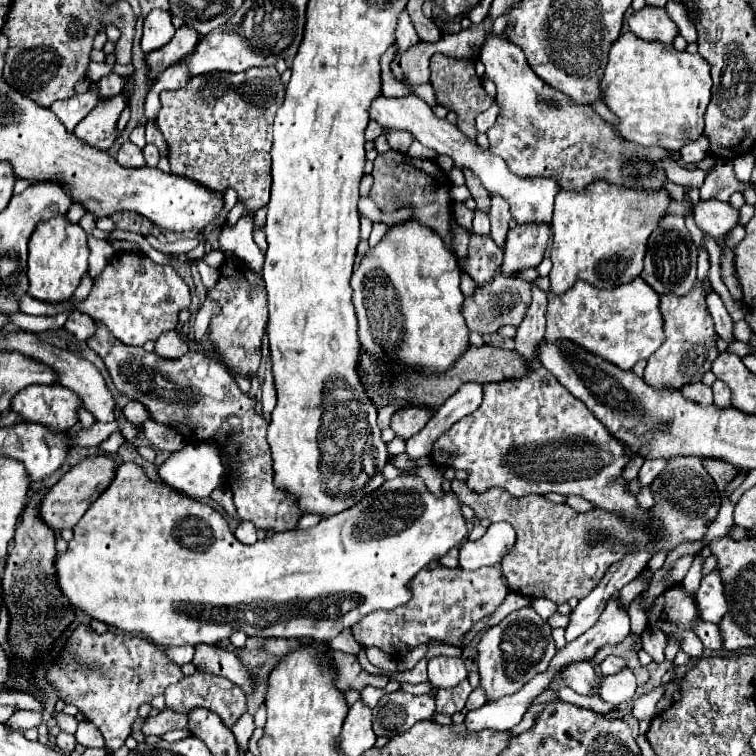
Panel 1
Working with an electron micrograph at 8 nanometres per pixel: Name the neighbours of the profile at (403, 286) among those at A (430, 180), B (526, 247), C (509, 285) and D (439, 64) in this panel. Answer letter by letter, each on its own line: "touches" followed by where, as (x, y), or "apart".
A: touches (435, 233)
B: apart
C: touches (463, 316)
D: apart

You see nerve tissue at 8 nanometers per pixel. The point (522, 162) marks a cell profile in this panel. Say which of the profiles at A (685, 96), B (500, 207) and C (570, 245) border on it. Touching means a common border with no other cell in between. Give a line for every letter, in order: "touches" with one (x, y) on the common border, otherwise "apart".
A: touches (638, 143)
B: apart
C: touches (613, 185)

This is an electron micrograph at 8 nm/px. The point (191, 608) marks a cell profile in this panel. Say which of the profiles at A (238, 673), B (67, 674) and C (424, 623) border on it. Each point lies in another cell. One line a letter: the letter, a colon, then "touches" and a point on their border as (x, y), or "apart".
A: touches (206, 644)
B: touches (143, 637)
C: touches (405, 602)

